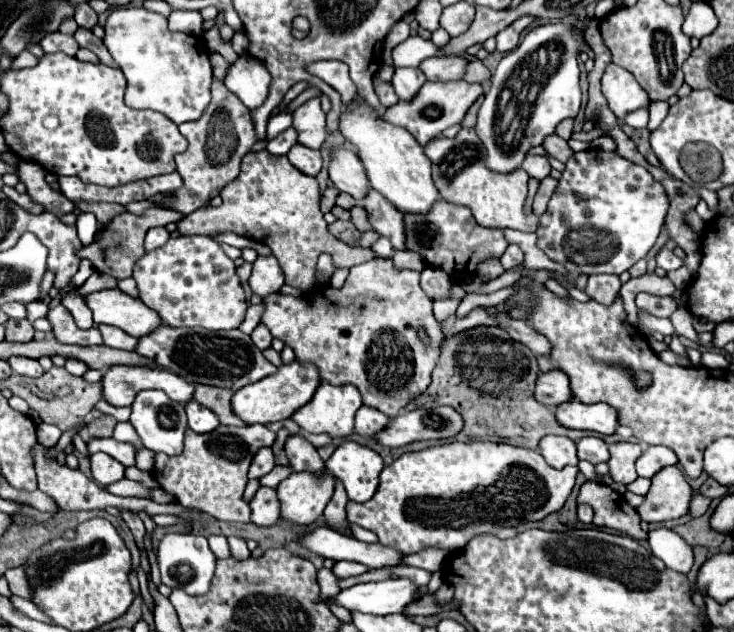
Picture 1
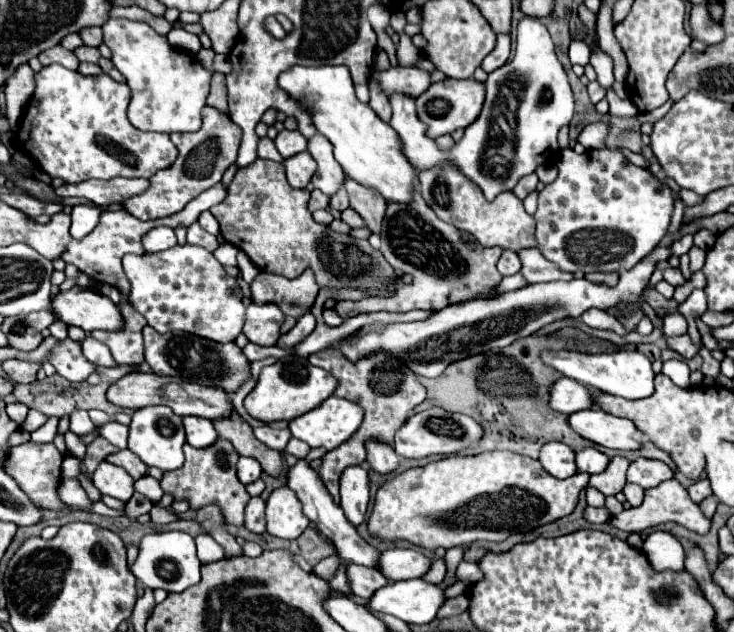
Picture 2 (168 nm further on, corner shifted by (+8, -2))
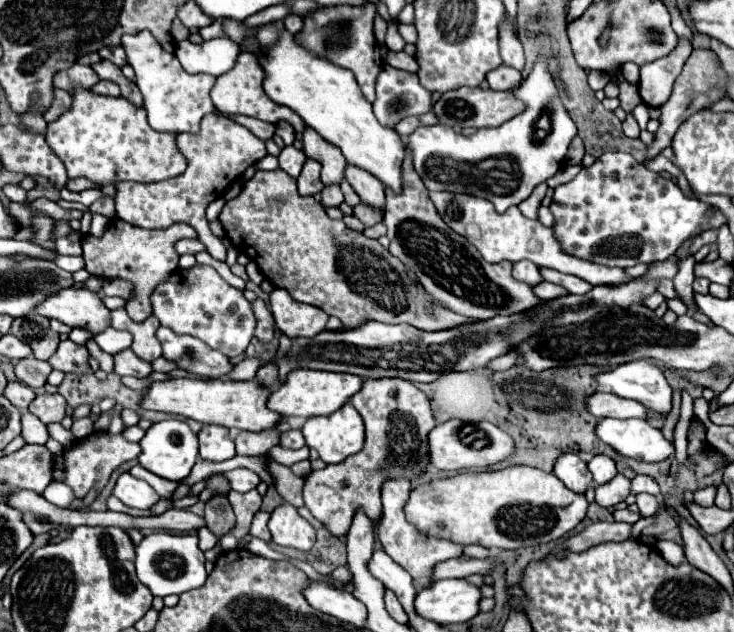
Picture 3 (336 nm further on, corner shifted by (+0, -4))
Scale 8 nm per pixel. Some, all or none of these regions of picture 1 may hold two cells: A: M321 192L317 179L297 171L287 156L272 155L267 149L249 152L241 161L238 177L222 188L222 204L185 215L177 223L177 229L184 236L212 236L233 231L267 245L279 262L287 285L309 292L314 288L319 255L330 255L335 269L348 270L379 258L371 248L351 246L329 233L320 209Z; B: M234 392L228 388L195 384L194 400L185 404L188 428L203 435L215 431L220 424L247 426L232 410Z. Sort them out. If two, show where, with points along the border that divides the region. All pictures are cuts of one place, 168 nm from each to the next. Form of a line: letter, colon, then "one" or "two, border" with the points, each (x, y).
A: one
B: two, border (194, 398), (201, 405), (211, 410), (221, 423)

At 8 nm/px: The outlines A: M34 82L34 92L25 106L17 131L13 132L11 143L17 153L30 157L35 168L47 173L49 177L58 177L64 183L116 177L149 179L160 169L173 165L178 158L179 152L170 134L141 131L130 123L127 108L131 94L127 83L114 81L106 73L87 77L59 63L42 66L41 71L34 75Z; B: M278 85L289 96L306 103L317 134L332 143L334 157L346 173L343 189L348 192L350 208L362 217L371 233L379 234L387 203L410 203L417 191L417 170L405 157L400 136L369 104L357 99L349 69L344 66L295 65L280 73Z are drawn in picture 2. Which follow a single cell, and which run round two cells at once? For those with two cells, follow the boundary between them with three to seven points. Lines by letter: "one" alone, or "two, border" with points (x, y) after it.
A: one
B: two, border (346, 176), (374, 189), (387, 202)

